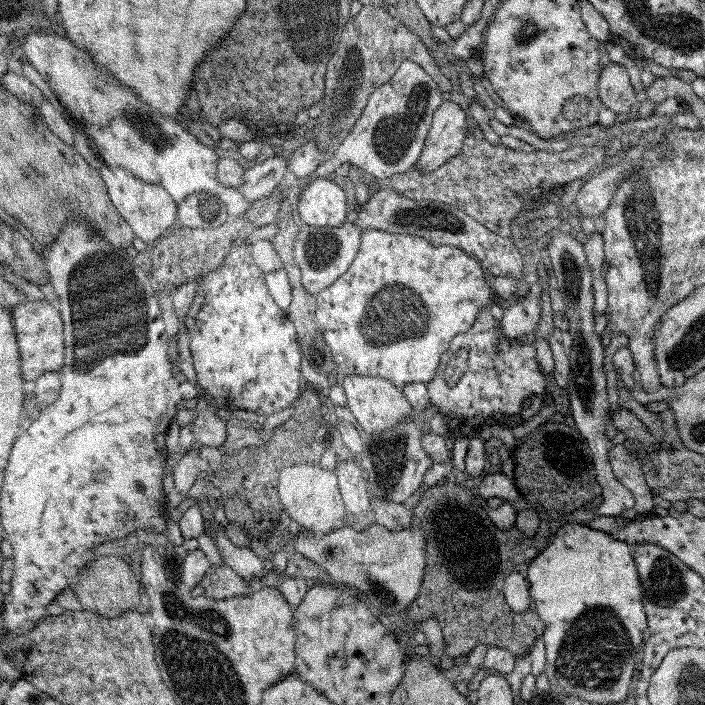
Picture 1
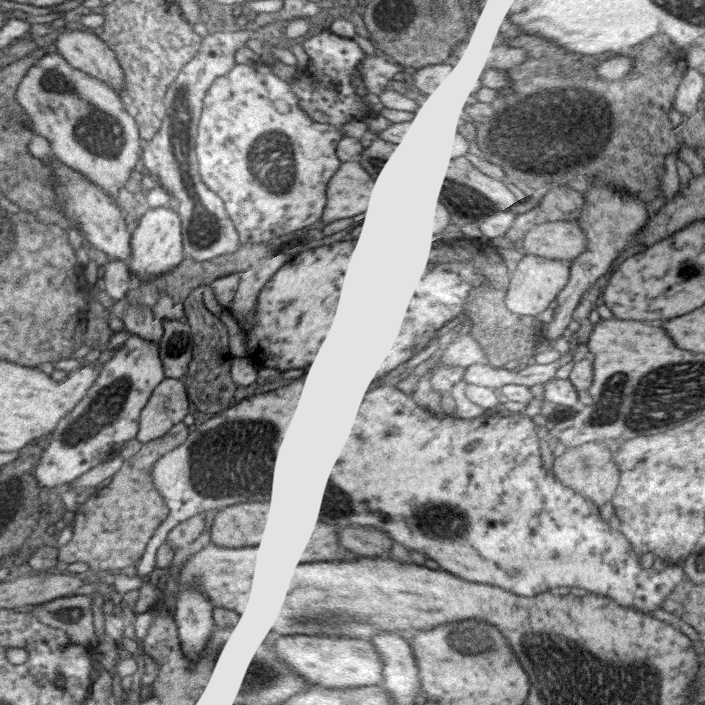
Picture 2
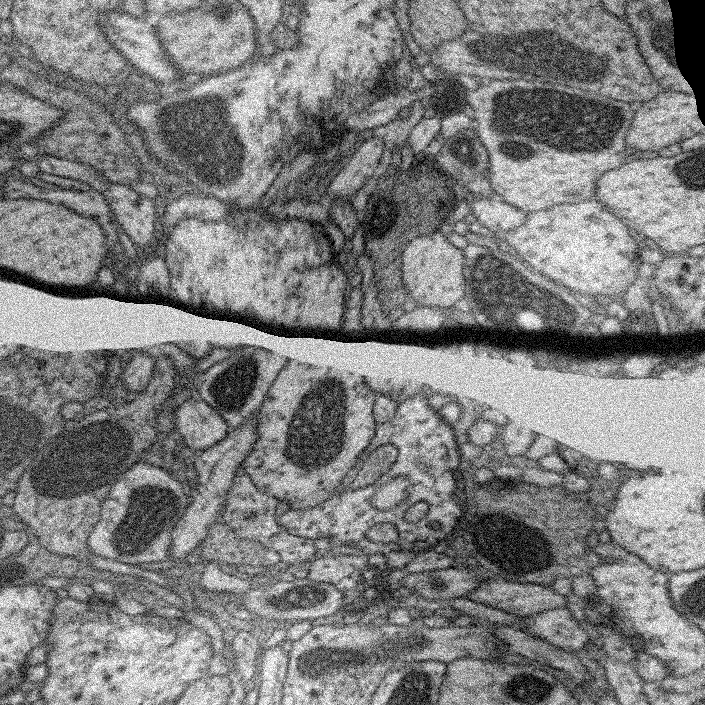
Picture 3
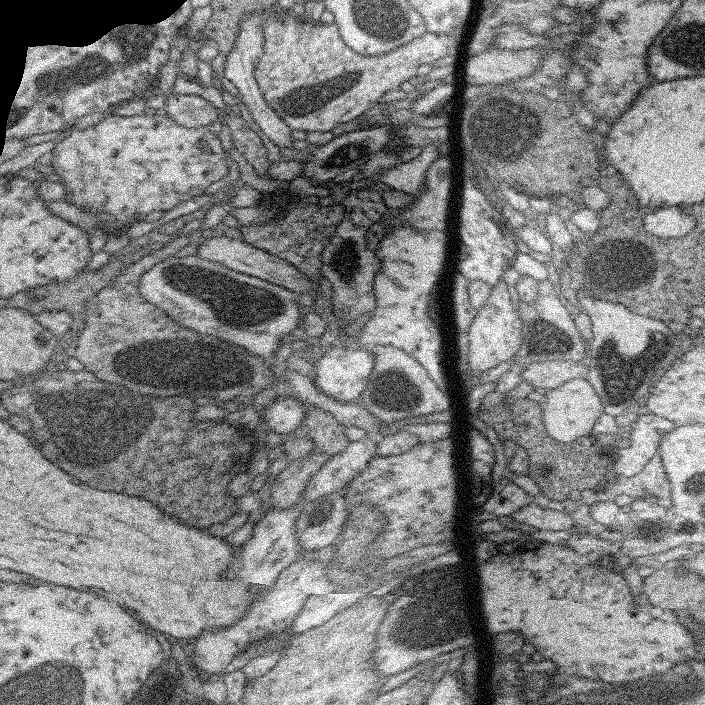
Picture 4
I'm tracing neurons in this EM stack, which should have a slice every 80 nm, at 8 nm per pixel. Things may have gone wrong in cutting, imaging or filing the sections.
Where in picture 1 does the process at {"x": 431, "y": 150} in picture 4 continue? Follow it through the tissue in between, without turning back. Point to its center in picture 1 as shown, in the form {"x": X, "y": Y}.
{"x": 523, "y": 317}

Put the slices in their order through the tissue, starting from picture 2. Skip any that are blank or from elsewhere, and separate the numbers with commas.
2, 1, 4, 3

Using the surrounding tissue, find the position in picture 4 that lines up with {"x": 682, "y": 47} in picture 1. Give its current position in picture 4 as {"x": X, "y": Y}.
{"x": 151, "y": 34}

